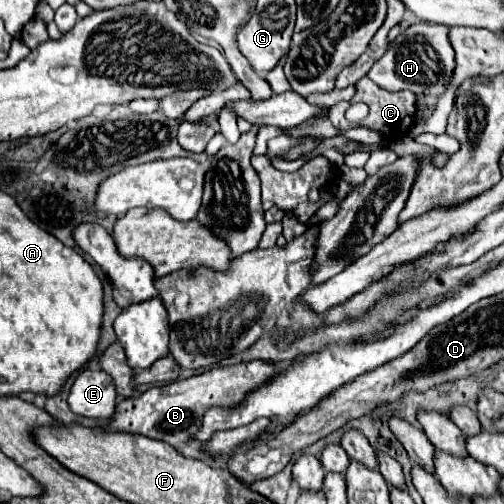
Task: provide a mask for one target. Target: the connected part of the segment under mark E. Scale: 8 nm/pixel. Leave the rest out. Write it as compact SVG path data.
M82 369L70 387L68 405L76 415L108 419L116 407L112 377L102 369Z

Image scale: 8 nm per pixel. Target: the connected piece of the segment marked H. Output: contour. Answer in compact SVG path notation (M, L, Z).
M416 23L402 31L388 47L384 57L374 63L368 71L368 77L386 91L402 91L410 89L422 95L434 95L436 99L442 97L452 81L454 73L454 49L448 41L448 29L438 23Z

